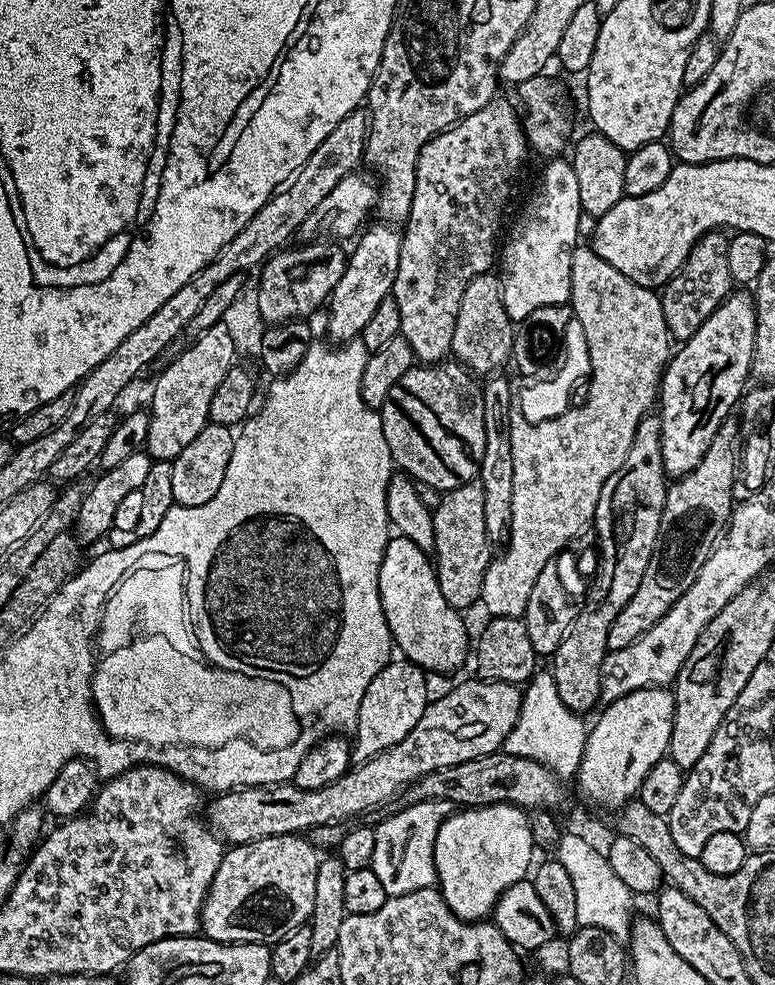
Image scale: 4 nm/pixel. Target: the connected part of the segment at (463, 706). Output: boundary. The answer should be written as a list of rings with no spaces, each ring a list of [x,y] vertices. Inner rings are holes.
[[[471,678],[465,684],[449,690],[445,696],[440,696],[429,703],[418,724],[406,735],[402,742],[393,748],[378,753],[365,761],[349,767],[348,773],[338,782],[330,786],[322,786],[322,790],[302,790],[291,782],[273,782],[267,788],[238,788],[231,792],[222,792],[211,797],[206,804],[206,820],[213,832],[229,845],[249,844],[271,836],[294,836],[311,833],[312,829],[323,824],[348,822],[351,816],[360,816],[371,808],[380,808],[392,799],[399,797],[404,789],[415,784],[426,774],[434,770],[442,770],[450,766],[458,766],[458,762],[470,762],[474,758],[482,758],[491,752],[503,749],[504,740],[515,723],[518,722],[522,706],[522,692],[517,685],[503,684],[493,680]]]

